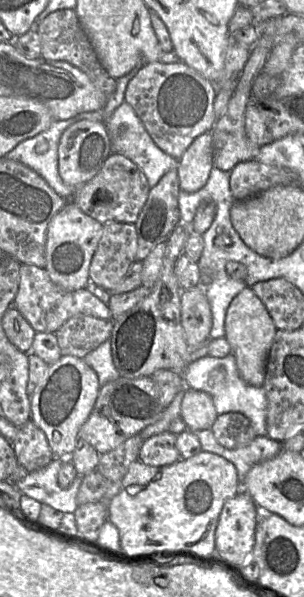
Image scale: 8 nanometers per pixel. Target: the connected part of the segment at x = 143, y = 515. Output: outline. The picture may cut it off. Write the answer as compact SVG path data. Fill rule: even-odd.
M201 451L166 466L132 462L122 487L107 503L107 520L119 531L121 553L126 556L189 552L204 559L224 560L215 553L215 529L226 500L241 491L233 463Z

